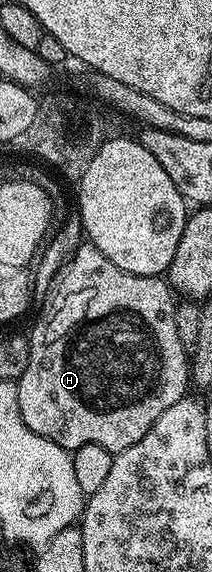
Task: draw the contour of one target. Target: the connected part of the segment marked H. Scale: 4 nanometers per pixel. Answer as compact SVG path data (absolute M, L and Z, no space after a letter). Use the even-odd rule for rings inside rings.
M83 241L82 244L74 250L74 254L63 263L62 269L59 271L58 278L52 288L52 294L49 296L45 306L46 305L46 312L39 317L38 324L36 324L31 331L28 331L28 338L30 341L28 369L24 369L24 373L16 381L18 385L20 417L24 417L24 425L28 425L28 429L32 429L32 433L40 433L40 437L48 437L48 441L56 441L56 445L60 445L65 451L71 453L76 449L80 449L80 445L100 445L104 449L111 451L111 453L117 453L124 449L128 449L132 445L136 445L136 441L140 441L140 437L144 437L144 433L148 433L148 429L152 429L152 425L156 425L156 421L160 421L164 409L172 409L172 405L176 405L176 401L187 398L188 391L186 391L186 386L189 388L192 383L190 378L190 355L188 354L187 344L180 341L180 333L176 329L176 295L165 278L157 275L137 275L136 273L128 273L124 269L120 269L120 265L112 265L112 261L108 261L108 257L104 257L104 253L100 253L100 249L96 249L93 243Z

